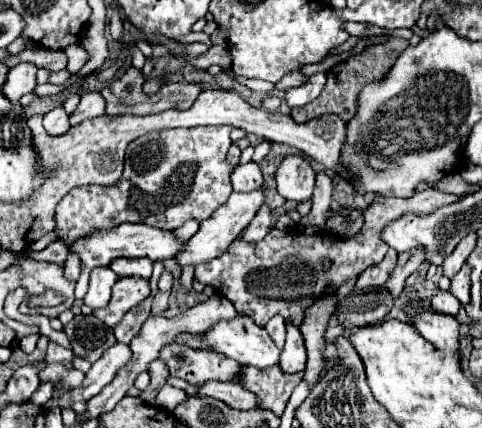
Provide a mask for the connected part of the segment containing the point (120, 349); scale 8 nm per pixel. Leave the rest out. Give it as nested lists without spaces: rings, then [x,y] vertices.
[[[115,342],[115,346],[111,346],[111,350],[107,350],[107,354],[103,354],[103,358],[99,358],[91,370],[85,376],[85,382],[81,386],[83,390],[83,400],[93,398],[95,394],[101,392],[103,386],[107,386],[115,374],[131,360],[131,348],[125,342]]]

